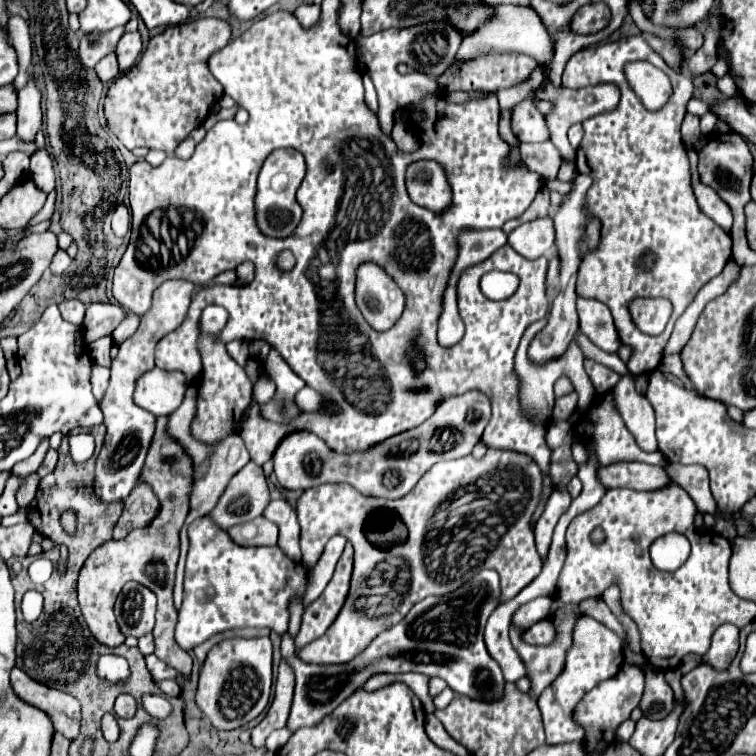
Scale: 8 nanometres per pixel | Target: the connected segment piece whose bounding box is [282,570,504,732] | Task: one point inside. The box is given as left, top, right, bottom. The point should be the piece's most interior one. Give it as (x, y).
(442, 636)

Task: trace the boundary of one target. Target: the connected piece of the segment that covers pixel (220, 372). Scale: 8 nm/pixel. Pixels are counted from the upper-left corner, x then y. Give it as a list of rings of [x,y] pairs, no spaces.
[[[208,306],[202,312],[202,338],[200,338],[200,354],[202,354],[202,382],[198,388],[198,412],[192,422],[192,434],[208,444],[224,438],[226,434],[236,432],[236,424],[240,422],[244,408],[252,398],[252,384],[246,378],[244,370],[228,356],[224,344],[216,342],[216,334],[224,328],[228,320],[228,312],[222,306]]]

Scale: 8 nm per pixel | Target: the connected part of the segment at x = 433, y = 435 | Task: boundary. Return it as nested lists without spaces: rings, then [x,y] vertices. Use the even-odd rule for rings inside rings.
[[[472,392],[472,394],[458,396],[450,400],[448,404],[450,404],[448,416],[442,418],[442,406],[438,406],[436,412],[418,428],[406,430],[404,434],[396,434],[388,438],[386,442],[374,444],[370,450],[362,450],[362,452],[340,454],[330,450],[326,442],[320,440],[316,434],[292,432],[280,442],[274,454],[274,472],[278,476],[278,482],[280,486],[290,490],[314,488],[320,484],[350,484],[360,494],[372,496],[372,498],[394,500],[394,498],[406,496],[422,478],[422,474],[428,472],[436,462],[470,456],[474,446],[482,438],[484,426],[488,424],[488,418],[490,418],[488,398],[484,398],[484,394]],[[468,410],[470,410],[470,418],[466,420]],[[444,432],[460,434],[458,442],[446,452],[444,452]]]

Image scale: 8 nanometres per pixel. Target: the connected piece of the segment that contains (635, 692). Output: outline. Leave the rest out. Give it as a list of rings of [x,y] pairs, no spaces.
[[[624,662],[624,666],[620,668],[620,672],[604,682],[600,682],[592,692],[588,692],[582,702],[576,706],[576,720],[580,720],[580,724],[586,730],[586,744],[588,748],[596,748],[596,750],[604,750],[606,746],[610,746],[614,742],[614,734],[620,722],[630,718],[630,712],[638,706],[640,702],[640,694],[644,690],[644,674],[636,664]]]

